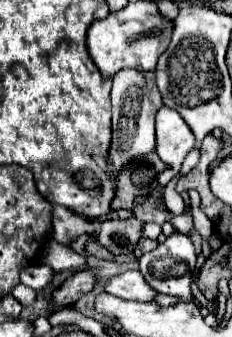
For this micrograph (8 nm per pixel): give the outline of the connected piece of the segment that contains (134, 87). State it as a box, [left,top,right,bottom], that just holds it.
[96,70,164,170]

